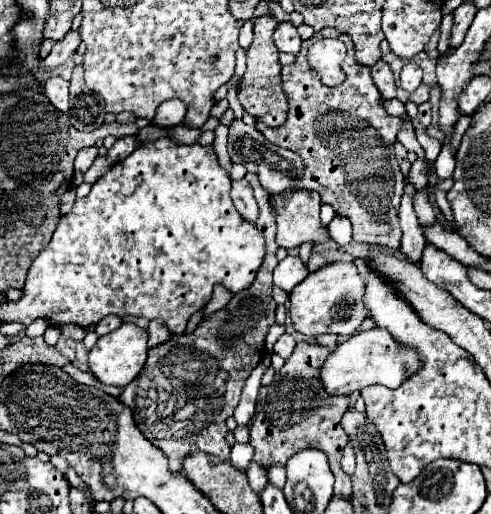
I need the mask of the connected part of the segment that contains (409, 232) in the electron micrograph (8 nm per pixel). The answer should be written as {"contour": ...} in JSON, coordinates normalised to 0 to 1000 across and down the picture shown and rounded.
{"contour":[[[827,354],[823,362],[823,377],[819,377],[819,397],[811,405],[811,424],[815,424],[815,440],[819,440],[819,490],[851,510],[859,502],[859,486],[868,479],[868,463],[859,451],[859,440],[851,432],[851,424],[843,420],[843,405],[839,405],[839,385],[847,377],[847,366]]]}

